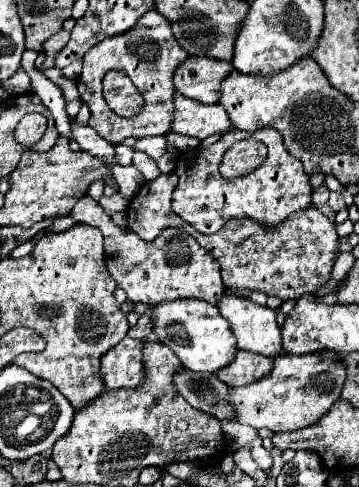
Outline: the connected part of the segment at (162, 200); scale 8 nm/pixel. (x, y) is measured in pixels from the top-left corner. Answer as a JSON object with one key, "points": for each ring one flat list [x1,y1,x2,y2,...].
{"points":[[175,173,160,174,155,181,147,181,133,197,127,209,127,227,143,241,153,241,167,227,183,229,195,237,193,227,185,223,171,207,172,193,178,183]]}

